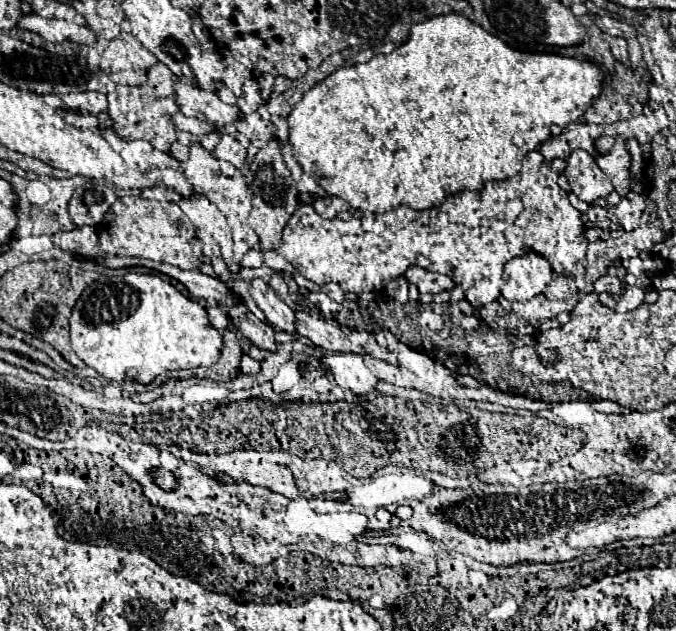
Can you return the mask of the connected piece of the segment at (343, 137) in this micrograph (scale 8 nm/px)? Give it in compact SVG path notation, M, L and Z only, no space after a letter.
M447 13L435 15L423 23L415 23L409 31L409 37L403 45L393 49L389 55L375 55L367 63L347 65L331 75L327 75L321 83L309 89L303 99L293 105L287 123L289 123L289 145L295 161L301 165L303 173L315 177L315 181L329 193L345 199L353 209L363 213L381 215L397 207L411 207L415 211L439 207L453 193L471 189L481 191L489 181L503 181L521 171L521 163L527 153L535 151L543 141L549 139L553 125L569 125L575 123L583 113L593 105L593 101L603 93L605 71L599 65L589 61L579 61L573 57L563 57L555 53L519 53L511 49L501 37L489 35L485 29L475 25L463 15Z

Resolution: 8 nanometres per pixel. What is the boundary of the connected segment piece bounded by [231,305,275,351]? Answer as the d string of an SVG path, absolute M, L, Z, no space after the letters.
M237 305L231 311L231 321L239 329L239 333L249 339L257 349L273 351L275 349L275 339L273 339L273 329L267 323L261 323L253 313L249 313L243 305Z

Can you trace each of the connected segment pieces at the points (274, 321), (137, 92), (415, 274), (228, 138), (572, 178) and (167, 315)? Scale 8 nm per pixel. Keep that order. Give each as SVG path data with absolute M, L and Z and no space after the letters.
M253 279L249 283L249 297L253 303L263 311L267 323L273 329L283 329L283 331L293 331L293 321L295 321L295 311L285 305L279 295L263 281L263 279Z
M116 83L117 89L113 93L107 93L109 109L107 113L113 117L113 131L121 135L123 139L145 139L159 151L167 151L169 145L175 141L175 129L167 121L169 113L177 111L177 105L173 99L149 99L139 85L125 85Z
M409 267L403 275L411 285L417 287L419 293L439 293L443 289L451 289L453 287L453 281L445 275L437 275L437 273L431 273L431 271L425 271L421 267Z
M223 133L221 141L217 143L217 147L211 151L217 159L227 161L231 165L235 165L237 169L241 169L245 165L245 157L247 157L247 139L241 133Z
M575 149L565 159L565 171L567 183L571 187L571 193L575 193L585 203L595 203L599 197L607 197L613 187L609 179L603 175L603 171L595 165L593 157L581 149Z
M125 273L89 285L69 315L69 341L77 357L93 367L101 379L137 379L141 383L151 383L171 371L211 367L219 361L223 347L221 333L211 327L205 309L195 299L183 297L168 279L155 273Z

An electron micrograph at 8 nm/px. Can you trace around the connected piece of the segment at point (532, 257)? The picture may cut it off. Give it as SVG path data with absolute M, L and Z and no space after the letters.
M527 251L519 257L513 257L503 267L505 285L501 295L507 301L527 301L539 295L545 285L551 281L553 269L549 263L535 251Z

